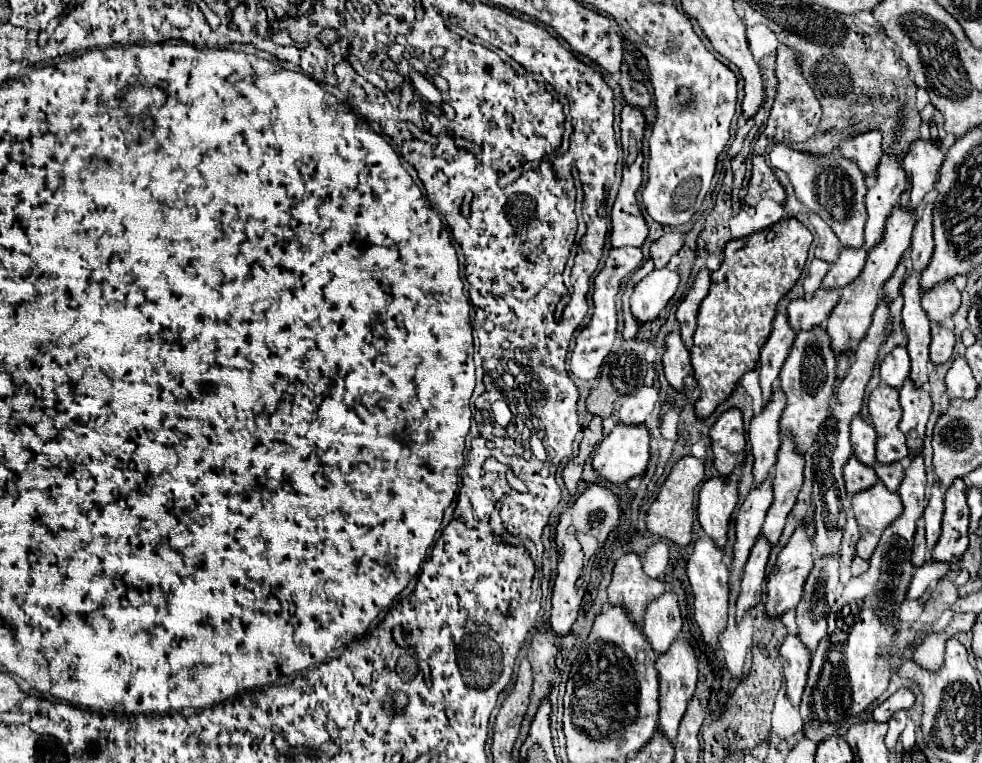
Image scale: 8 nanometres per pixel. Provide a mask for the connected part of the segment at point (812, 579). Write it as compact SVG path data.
M814 558L814 568L804 584L804 594L796 606L796 622L802 642L814 652L826 634L826 616L836 602L838 558Z

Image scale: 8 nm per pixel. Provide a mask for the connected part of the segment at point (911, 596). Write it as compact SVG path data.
M932 560L928 564L916 568L912 582L906 590L906 600L918 600L930 584L938 582L940 578L946 578L948 574L956 574L956 570L958 570L958 564L956 566L944 566L940 562L932 562Z

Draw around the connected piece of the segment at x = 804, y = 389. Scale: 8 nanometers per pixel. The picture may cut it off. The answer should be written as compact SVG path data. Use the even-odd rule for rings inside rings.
M814 326L806 332L798 332L796 340L790 348L790 354L782 366L780 372L780 386L788 398L786 410L782 414L780 430L782 434L790 432L798 444L800 452L806 452L820 428L820 422L824 422L830 404L836 398L836 356L830 346L830 338L826 328Z

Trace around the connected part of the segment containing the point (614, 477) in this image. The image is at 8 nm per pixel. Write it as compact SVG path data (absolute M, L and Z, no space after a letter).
M618 424L614 428L614 432L610 436L606 436L602 440L602 444L598 446L592 466L594 470L614 488L620 488L622 484L626 484L628 480L632 480L634 476L642 476L648 468L648 460L650 460L650 434L646 430L646 426L624 426Z

